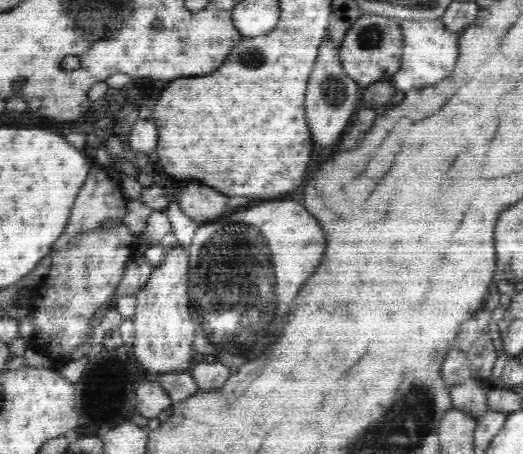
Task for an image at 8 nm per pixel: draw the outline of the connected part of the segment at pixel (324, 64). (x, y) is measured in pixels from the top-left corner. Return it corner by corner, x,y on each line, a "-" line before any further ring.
324,41
318,53
318,61
308,81
306,121
308,121
310,135
314,135
314,143
318,151
338,143
338,139
342,137
344,129
348,127
358,107
358,93
360,93
361,86
344,71
338,53
340,53
340,45
330,45
330,41

